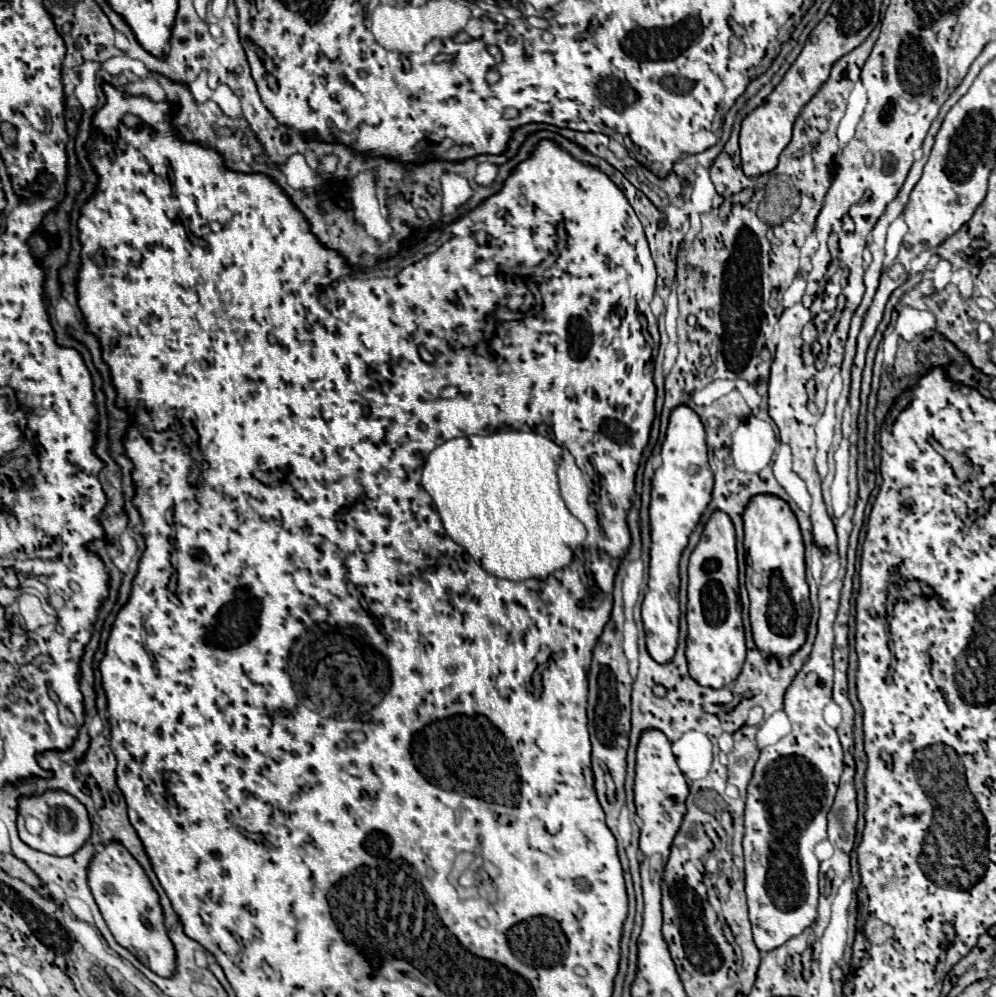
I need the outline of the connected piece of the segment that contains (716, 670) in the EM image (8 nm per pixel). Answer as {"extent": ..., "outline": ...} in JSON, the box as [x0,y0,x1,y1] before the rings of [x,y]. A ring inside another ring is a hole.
{"extent":[688,512,746,688],"outline":[[[714,512],[704,534],[694,548],[688,564],[688,670],[690,676],[710,688],[730,686],[746,660],[742,606],[738,594],[736,534],[734,524],[724,512]]]}

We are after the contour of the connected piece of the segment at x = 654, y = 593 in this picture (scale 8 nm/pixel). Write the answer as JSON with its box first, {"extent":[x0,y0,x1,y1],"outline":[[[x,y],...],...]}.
{"extent":[642,406,714,664],"outline":[[[678,406],[670,414],[666,440],[662,444],[662,466],[652,478],[652,502],[650,502],[650,582],[648,594],[642,602],[642,620],[646,632],[646,648],[658,664],[668,664],[676,652],[678,640],[678,562],[680,554],[688,544],[692,530],[704,514],[710,492],[714,486],[714,474],[708,464],[706,434],[698,414],[688,406]]]}

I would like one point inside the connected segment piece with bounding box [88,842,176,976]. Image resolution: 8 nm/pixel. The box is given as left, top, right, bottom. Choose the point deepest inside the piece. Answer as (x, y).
(128, 902)

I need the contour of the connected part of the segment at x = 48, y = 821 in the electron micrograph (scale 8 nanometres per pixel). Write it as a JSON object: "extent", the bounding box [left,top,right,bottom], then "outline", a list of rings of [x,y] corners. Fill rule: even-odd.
{"extent":[18,790,92,856],"outline":[[[50,790],[50,792],[44,792],[42,796],[21,797],[20,810],[18,812],[20,812],[18,814],[18,832],[20,832],[20,838],[30,848],[46,852],[46,854],[54,854],[54,856],[74,854],[84,844],[84,840],[88,840],[88,836],[92,832],[92,824],[90,824],[86,806],[80,800],[76,800],[74,796],[70,796],[66,792],[60,792],[60,790]],[[28,814],[36,816],[42,822],[42,832],[38,836],[30,834],[26,830],[26,826],[24,826],[24,818]]]}

